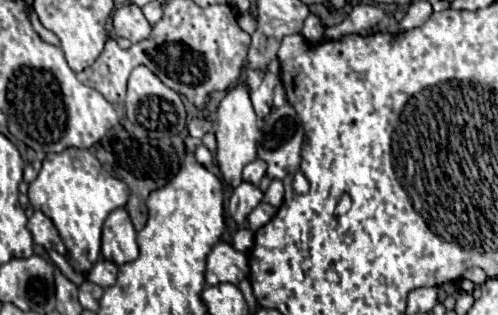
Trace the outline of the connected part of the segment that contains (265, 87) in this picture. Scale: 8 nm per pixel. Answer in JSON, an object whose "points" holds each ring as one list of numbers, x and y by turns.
{"points":[[267,72,263,78,263,84,255,92,251,92,251,102,253,102,253,108,259,118,265,118,271,112,273,88,277,82,279,82,277,76,273,72]]}

